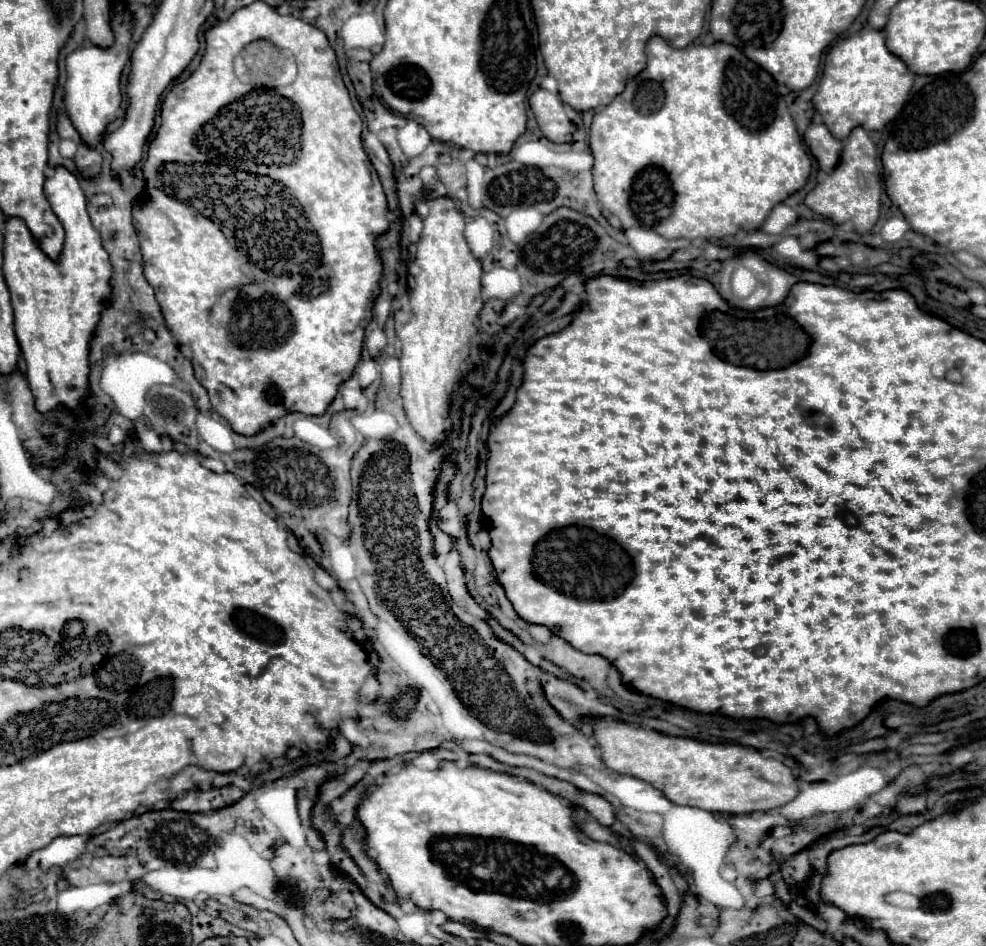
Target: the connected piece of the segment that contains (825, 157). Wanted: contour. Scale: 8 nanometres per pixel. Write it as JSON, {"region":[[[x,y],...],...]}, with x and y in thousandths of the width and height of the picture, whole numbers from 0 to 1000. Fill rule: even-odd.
{"region":[[[824,130],[817,141],[815,149],[822,155],[824,164],[828,166],[832,179],[836,183],[842,183],[848,177],[848,170],[852,168],[854,162],[854,149],[850,149],[836,130]]]}

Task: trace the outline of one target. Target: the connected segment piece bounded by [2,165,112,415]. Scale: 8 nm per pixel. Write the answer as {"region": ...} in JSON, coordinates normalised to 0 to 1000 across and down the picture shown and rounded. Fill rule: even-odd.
{"region":[[[63,174],[55,179],[55,185],[47,189],[47,210],[51,212],[53,223],[57,225],[57,229],[61,232],[67,244],[65,259],[63,259],[59,274],[53,276],[41,263],[34,248],[28,244],[24,232],[6,229],[2,289],[10,305],[10,312],[14,316],[12,325],[14,325],[16,356],[22,369],[22,377],[26,382],[26,401],[37,420],[37,432],[41,437],[47,437],[47,434],[57,432],[59,428],[67,428],[69,432],[73,432],[75,439],[83,439],[85,432],[81,428],[81,422],[89,415],[89,356],[95,352],[99,344],[101,329],[105,327],[105,316],[112,314],[114,280],[112,280],[110,267],[103,261],[101,246],[95,242],[89,229],[87,208],[81,198],[81,191],[73,181],[69,181]]]}

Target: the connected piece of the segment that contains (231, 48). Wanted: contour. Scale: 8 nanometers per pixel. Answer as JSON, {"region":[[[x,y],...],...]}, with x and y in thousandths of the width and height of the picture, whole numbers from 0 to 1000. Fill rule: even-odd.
{"region":[[[258,1],[252,7],[237,12],[229,22],[221,22],[213,31],[207,33],[209,39],[209,56],[199,75],[185,88],[178,88],[174,96],[164,107],[162,115],[162,136],[158,145],[150,153],[148,170],[144,172],[144,183],[148,189],[148,212],[136,221],[136,242],[142,253],[144,263],[144,282],[146,293],[154,301],[158,310],[158,318],[166,333],[168,346],[178,356],[183,365],[191,365],[195,371],[195,386],[199,392],[199,401],[211,411],[215,432],[223,437],[233,451],[243,460],[258,460],[268,449],[278,447],[290,437],[304,434],[308,439],[329,439],[331,430],[341,420],[343,407],[351,403],[363,379],[367,369],[369,346],[377,335],[377,318],[383,314],[385,303],[383,295],[387,291],[387,278],[383,274],[379,253],[394,244],[394,215],[391,206],[383,193],[381,181],[377,179],[373,164],[367,158],[365,138],[367,128],[359,117],[353,96],[349,92],[347,79],[343,77],[343,64],[339,52],[335,50],[331,37],[314,24],[300,20],[296,16],[284,16],[278,7],[268,1]],[[272,41],[286,52],[296,54],[302,67],[302,81],[294,90],[292,103],[280,103],[280,98],[272,98],[272,94],[247,90],[237,79],[237,60],[252,48],[252,43]],[[268,312],[276,312],[280,318],[260,318]],[[229,409],[235,418],[229,420]]]}

